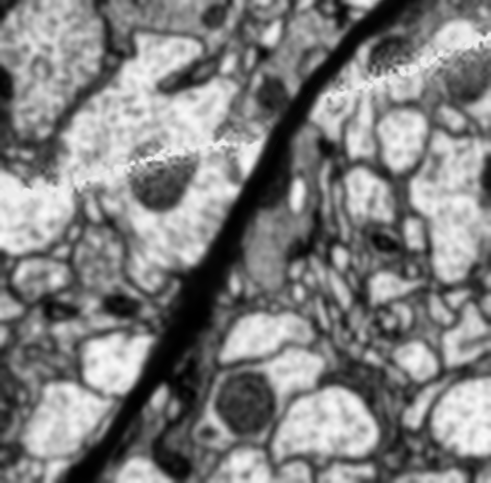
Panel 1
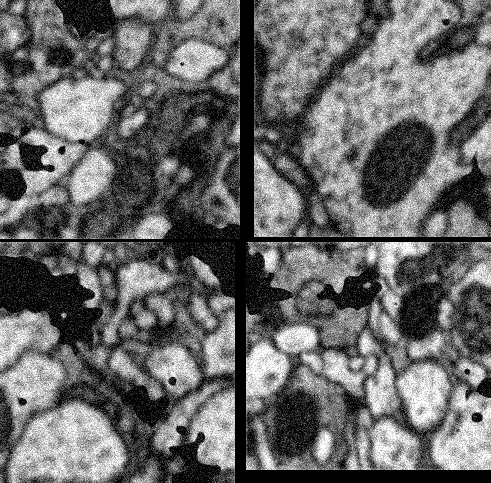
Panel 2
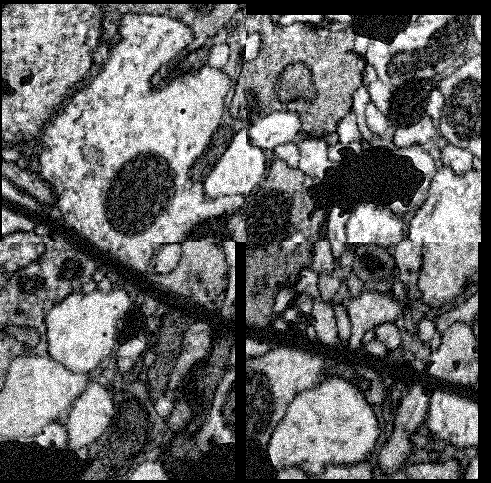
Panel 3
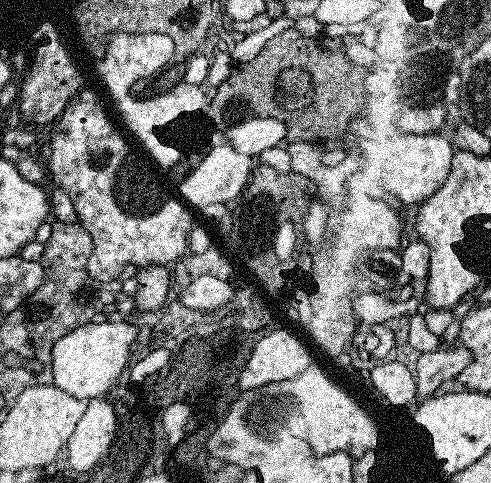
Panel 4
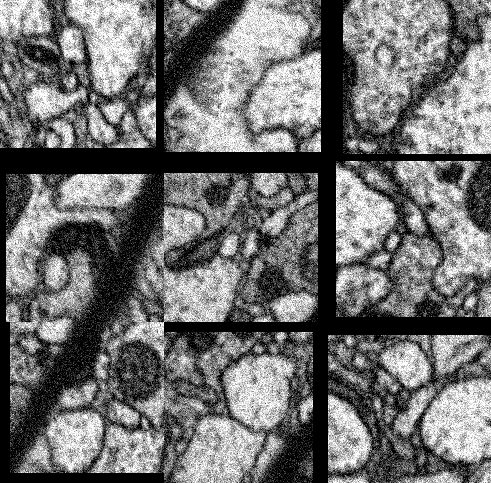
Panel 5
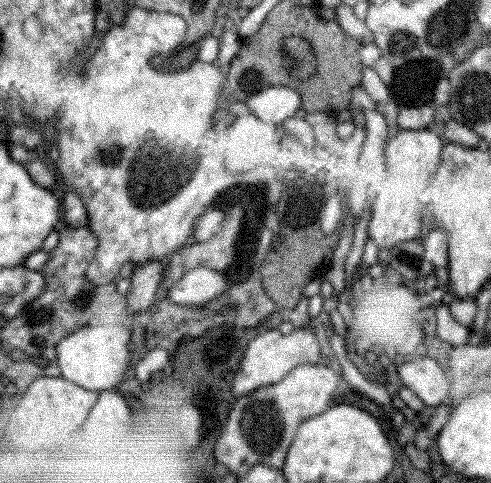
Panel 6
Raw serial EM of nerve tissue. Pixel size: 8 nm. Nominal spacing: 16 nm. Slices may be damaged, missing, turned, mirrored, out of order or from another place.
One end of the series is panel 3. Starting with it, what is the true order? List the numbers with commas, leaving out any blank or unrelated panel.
3, 2, 1, 5, 4, 6

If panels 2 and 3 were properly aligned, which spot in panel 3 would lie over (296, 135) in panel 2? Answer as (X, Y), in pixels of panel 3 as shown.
(35, 154)

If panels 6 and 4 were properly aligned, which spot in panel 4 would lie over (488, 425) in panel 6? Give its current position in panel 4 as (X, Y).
(446, 424)

